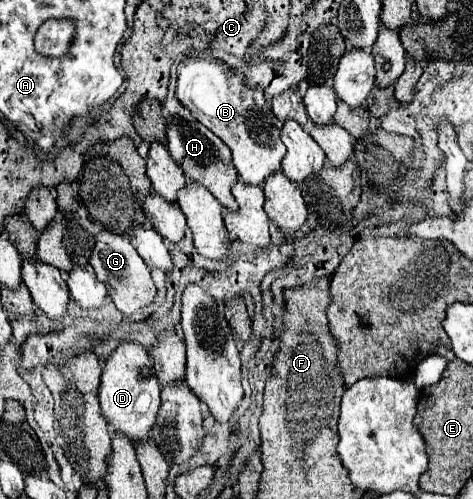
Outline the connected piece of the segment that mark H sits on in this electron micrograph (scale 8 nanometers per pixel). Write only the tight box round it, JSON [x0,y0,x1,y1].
[167,118,239,210]

